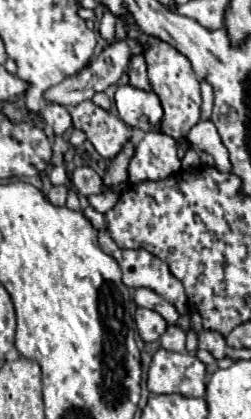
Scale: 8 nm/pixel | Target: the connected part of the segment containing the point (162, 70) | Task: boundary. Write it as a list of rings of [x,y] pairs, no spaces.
[[[132,17],[128,19],[130,31],[128,37],[144,37],[148,41],[148,49],[144,51],[146,63],[148,63],[148,79],[150,85],[154,89],[154,93],[160,97],[162,107],[164,107],[164,119],[160,123],[160,131],[174,137],[182,147],[186,147],[186,133],[200,121],[200,81],[196,77],[196,73],[192,71],[192,65],[188,61],[188,57],[184,57],[182,53],[178,53],[172,45],[154,39],[154,37],[146,37],[144,33],[140,33],[140,29],[136,27],[136,23],[132,23]]]

